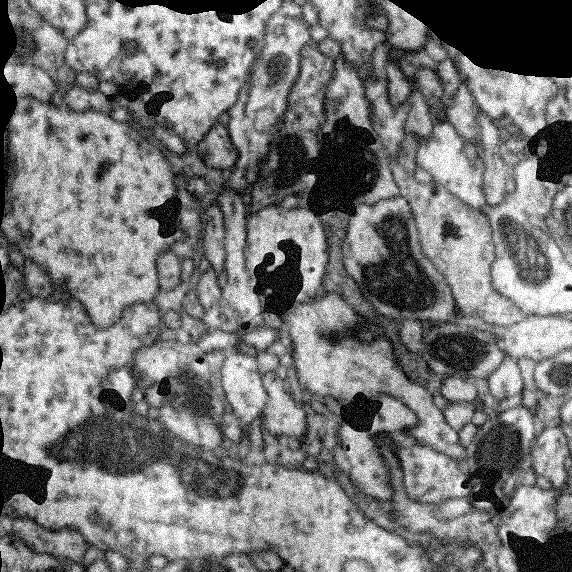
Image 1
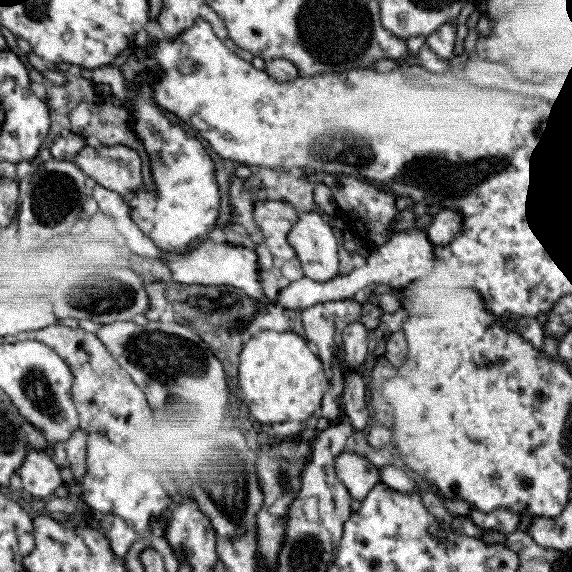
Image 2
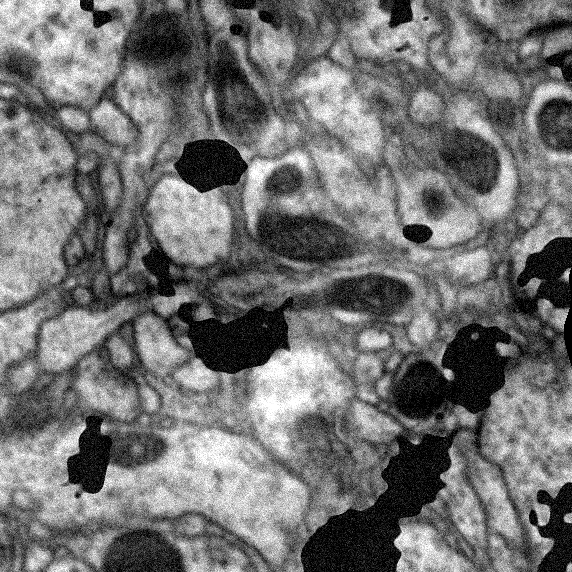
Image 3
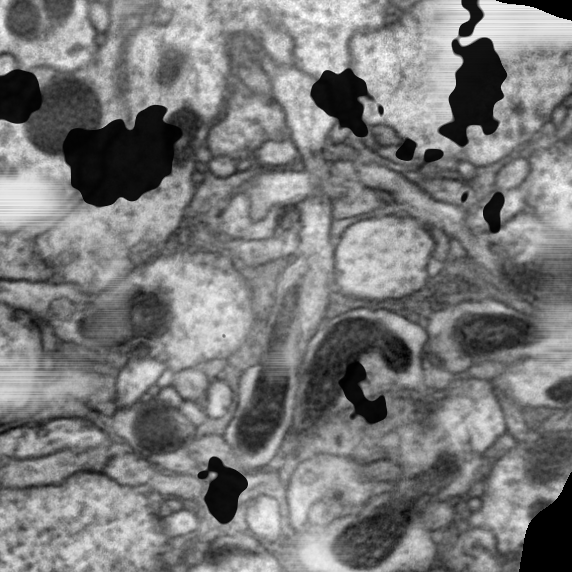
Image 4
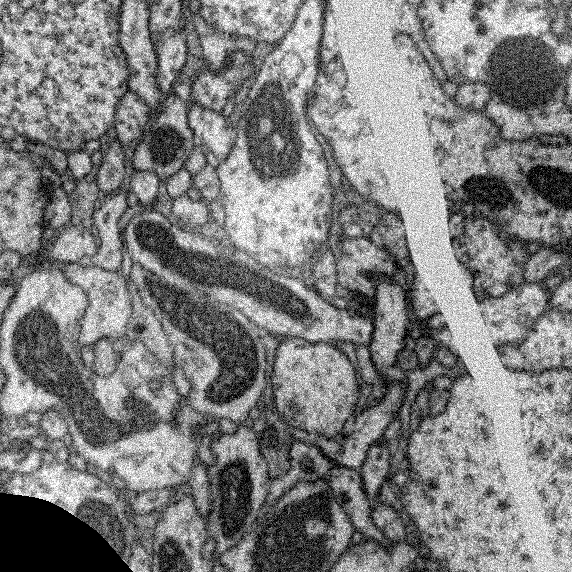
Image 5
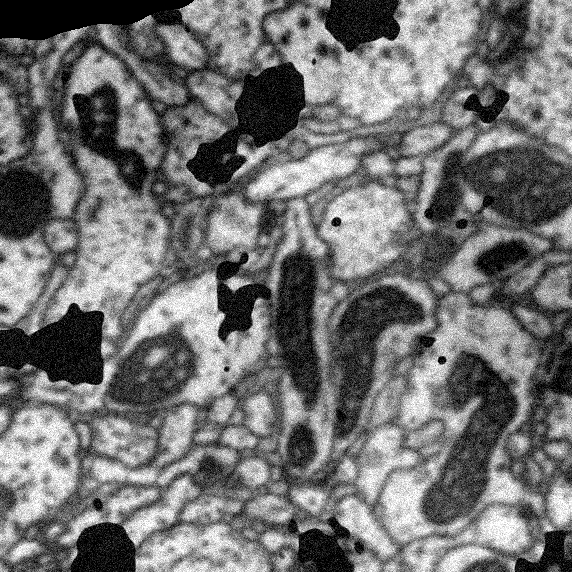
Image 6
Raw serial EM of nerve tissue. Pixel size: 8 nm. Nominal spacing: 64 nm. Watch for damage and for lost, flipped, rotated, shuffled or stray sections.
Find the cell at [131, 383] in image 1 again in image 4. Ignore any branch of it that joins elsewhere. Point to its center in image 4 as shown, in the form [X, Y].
[278, 46]

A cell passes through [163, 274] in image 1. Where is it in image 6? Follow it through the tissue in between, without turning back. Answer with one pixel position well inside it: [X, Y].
[326, 112]

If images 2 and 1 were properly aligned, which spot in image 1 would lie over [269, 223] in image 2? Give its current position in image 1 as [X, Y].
[287, 409]

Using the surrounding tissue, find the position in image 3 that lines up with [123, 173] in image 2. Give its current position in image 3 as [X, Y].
[351, 418]

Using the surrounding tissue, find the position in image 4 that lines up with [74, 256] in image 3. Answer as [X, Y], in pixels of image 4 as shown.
[382, 134]

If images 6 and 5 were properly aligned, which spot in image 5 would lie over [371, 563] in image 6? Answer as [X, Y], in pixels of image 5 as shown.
[22, 242]

